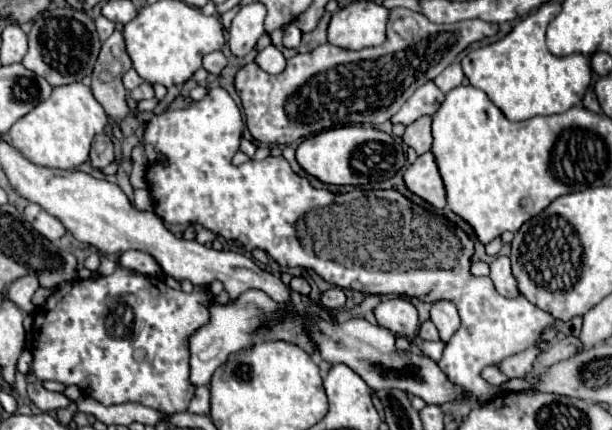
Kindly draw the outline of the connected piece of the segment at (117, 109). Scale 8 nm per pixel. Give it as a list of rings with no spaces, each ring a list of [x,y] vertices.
[[[115,31],[101,47],[101,53],[99,53],[99,59],[97,59],[97,67],[93,69],[93,83],[91,83],[91,89],[93,89],[93,95],[95,99],[103,105],[105,113],[119,125],[119,121],[125,119],[125,115],[131,113],[129,105],[127,105],[127,89],[123,87],[121,83],[121,75],[125,71],[131,69],[131,59],[129,59],[129,53],[127,53],[127,47],[125,47],[125,39],[123,39],[123,33],[121,31]]]

